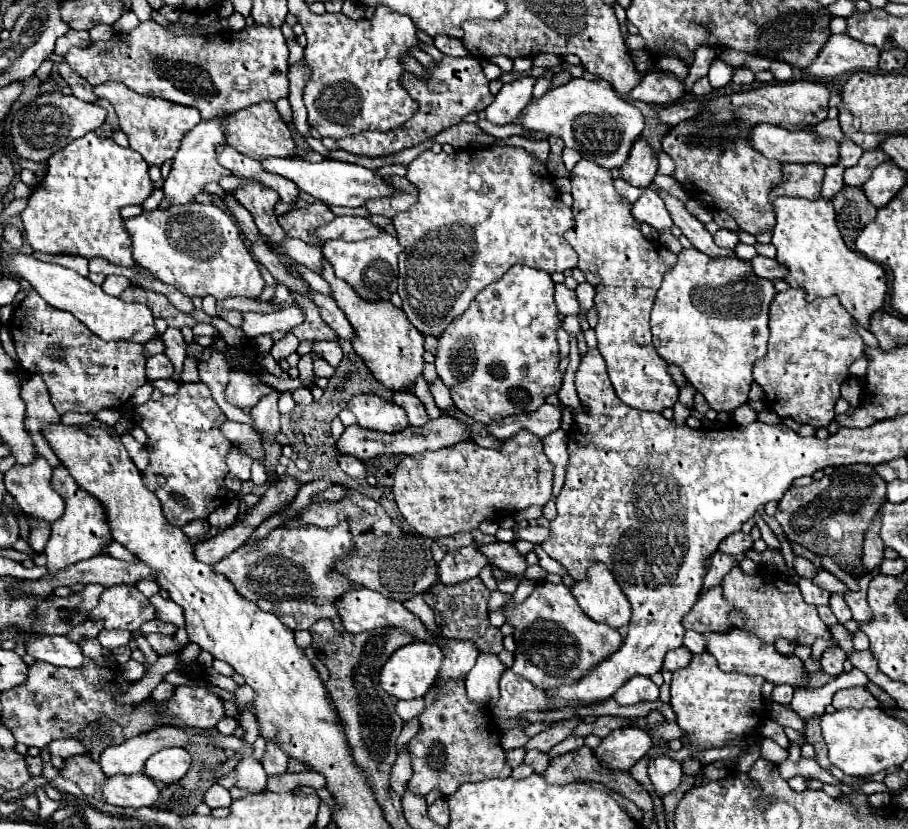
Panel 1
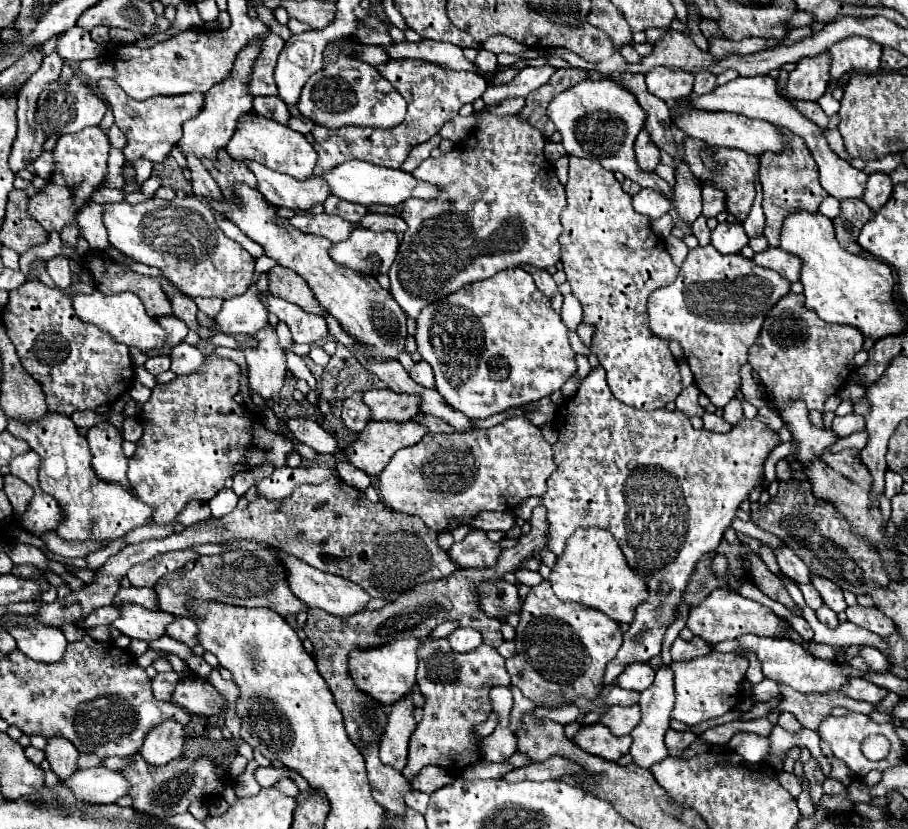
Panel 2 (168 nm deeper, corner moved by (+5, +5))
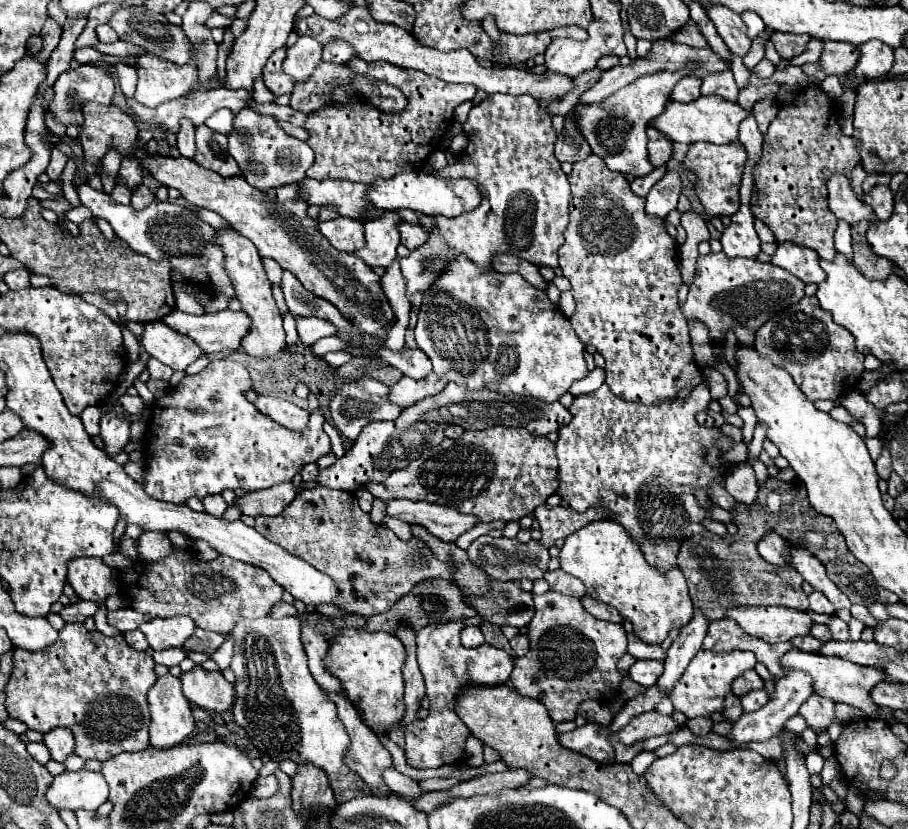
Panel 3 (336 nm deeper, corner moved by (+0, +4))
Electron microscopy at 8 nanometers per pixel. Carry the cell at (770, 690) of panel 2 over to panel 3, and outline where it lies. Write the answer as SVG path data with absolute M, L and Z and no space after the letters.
M761 689L761 691L745 693L745 695L739 697L739 699L741 699L741 707L743 707L743 711L757 711L759 707L763 707L763 705L767 703L769 695L767 695L765 689Z

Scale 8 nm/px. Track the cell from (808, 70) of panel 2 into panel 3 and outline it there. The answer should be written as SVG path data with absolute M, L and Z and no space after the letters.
M827 41L823 45L823 53L819 63L823 65L823 71L827 75L845 75L849 73L859 59L859 45L847 43L847 41Z

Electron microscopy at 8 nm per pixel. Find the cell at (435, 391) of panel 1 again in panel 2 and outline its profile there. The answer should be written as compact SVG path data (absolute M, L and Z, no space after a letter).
M424 360L418 362L418 364L410 370L410 376L412 376L414 382L418 382L418 384L422 384L422 386L426 386L426 388L434 388L434 372L432 372L432 368L430 368Z

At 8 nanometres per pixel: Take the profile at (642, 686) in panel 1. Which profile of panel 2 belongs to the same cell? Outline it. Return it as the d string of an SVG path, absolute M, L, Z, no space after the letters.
M636 662L634 666L628 666L620 674L620 678L616 680L616 684L620 688L636 690L636 692L646 690L652 682L654 682L654 670L650 668L650 664L642 664L642 662Z

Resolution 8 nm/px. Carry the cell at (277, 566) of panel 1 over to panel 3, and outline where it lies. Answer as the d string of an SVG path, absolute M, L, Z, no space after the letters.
M127 535L119 537L119 553L133 559L133 567L119 569L119 593L127 597L129 607L151 617L175 617L189 615L197 627L227 635L233 631L239 619L265 617L269 609L281 601L283 587L279 587L267 571L249 563L219 555L213 561L199 561L193 551L173 547L173 553L159 561L141 561L137 553L137 539Z

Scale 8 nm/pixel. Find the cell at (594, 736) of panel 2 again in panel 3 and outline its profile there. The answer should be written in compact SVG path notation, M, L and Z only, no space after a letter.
M587 723L569 733L559 733L559 743L565 749L581 753L597 763L613 763L615 751L607 741L607 733L609 733L607 727L601 727L597 723Z

